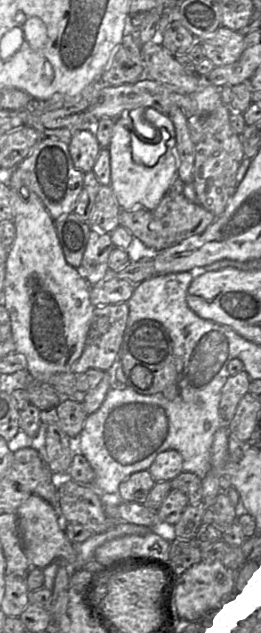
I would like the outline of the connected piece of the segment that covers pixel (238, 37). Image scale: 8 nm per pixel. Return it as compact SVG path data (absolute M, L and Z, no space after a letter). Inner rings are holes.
M222 26L206 39L196 41L200 42L205 58L210 60L215 67L223 67L236 62L245 47L243 35Z

